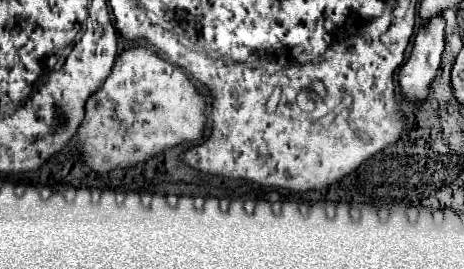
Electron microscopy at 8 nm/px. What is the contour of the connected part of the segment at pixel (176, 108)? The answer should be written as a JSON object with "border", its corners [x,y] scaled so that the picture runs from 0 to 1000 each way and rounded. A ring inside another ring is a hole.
{"border":[[[284,171],[267,186],[224,312],[185,372],[185,431],[164,483],[164,558],[177,587],[177,610],[207,647],[224,647],[254,625],[284,625],[310,610],[336,572],[388,543],[397,528],[427,528],[440,506],[444,468],[444,379],[427,349],[418,305],[397,275],[392,253],[349,223],[336,193],[313,171]]]}

